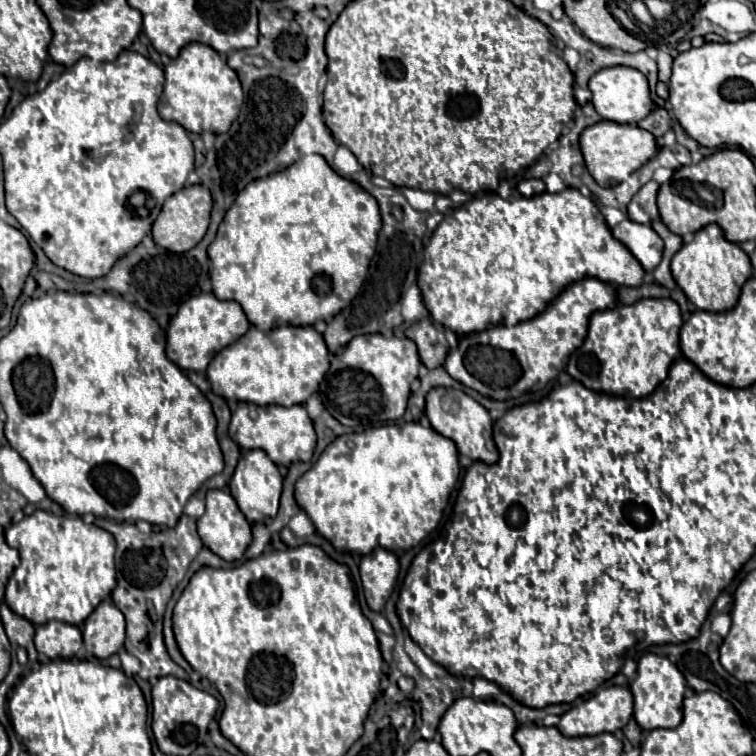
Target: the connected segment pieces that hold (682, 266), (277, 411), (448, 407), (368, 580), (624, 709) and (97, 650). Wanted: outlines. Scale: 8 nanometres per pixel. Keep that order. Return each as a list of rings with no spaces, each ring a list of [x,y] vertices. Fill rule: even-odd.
[[[707,225],[699,229],[693,241],[685,243],[671,261],[673,279],[683,289],[687,299],[703,311],[729,311],[737,305],[743,283],[751,277],[751,261],[747,253],[725,239],[717,225]]]
[[[239,403],[229,423],[229,437],[243,449],[263,449],[269,455],[269,459],[273,459],[273,463],[285,467],[289,467],[295,461],[311,461],[315,449],[313,423],[303,405],[259,407],[259,405]]]
[[[445,387],[431,389],[427,393],[425,415],[431,423],[431,427],[439,435],[451,439],[457,445],[457,451],[461,455],[467,455],[473,461],[483,461],[483,463],[489,463],[489,465],[499,459],[497,451],[487,451],[485,439],[483,439],[483,433],[491,431],[491,417],[487,413],[487,409],[483,405],[479,405],[475,399],[471,399],[467,393],[455,391],[455,389],[445,389]]]
[[[377,547],[369,555],[361,559],[359,565],[365,601],[371,611],[381,611],[385,601],[393,593],[397,575],[399,575],[399,561],[391,551]]]
[[[599,687],[593,697],[589,697],[587,701],[577,703],[573,709],[569,709],[567,713],[561,715],[561,721],[557,725],[557,729],[565,735],[565,737],[581,737],[581,735],[599,735],[599,733],[613,733],[617,729],[623,729],[627,725],[627,721],[633,715],[633,695],[629,689],[625,687]]]
[[[107,601],[99,603],[83,623],[83,641],[91,657],[107,659],[115,655],[125,641],[125,617]]]

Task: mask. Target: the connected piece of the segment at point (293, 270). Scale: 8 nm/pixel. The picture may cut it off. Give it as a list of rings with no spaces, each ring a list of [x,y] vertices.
[[[307,155],[297,159],[291,167],[287,167],[285,171],[277,171],[273,175],[269,175],[267,179],[257,179],[253,183],[249,183],[239,195],[237,201],[231,205],[231,209],[225,213],[217,237],[215,241],[209,245],[209,259],[211,259],[211,285],[213,285],[213,293],[217,295],[217,299],[221,301],[237,301],[241,305],[241,309],[245,311],[247,319],[251,325],[255,325],[257,329],[265,331],[265,317],[263,311],[267,311],[267,315],[273,321],[273,327],[281,327],[281,325],[315,325],[315,321],[319,319],[331,319],[333,315],[337,315],[341,309],[345,309],[351,299],[357,295],[357,291],[361,289],[365,275],[367,275],[367,267],[369,261],[375,253],[375,243],[377,243],[377,233],[381,229],[381,215],[379,215],[379,207],[377,201],[363,191],[359,185],[355,185],[353,181],[343,179],[341,175],[337,175],[327,161],[321,155]]]

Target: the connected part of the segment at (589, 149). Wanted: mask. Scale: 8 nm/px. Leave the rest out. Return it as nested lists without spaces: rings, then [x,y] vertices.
[[[599,121],[587,127],[581,133],[579,143],[585,167],[601,187],[611,187],[625,181],[635,169],[643,167],[657,153],[655,137],[649,131],[643,131],[637,125],[619,125],[613,121]]]

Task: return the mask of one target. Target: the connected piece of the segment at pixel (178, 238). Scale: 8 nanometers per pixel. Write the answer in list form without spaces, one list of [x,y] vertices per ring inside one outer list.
[[[189,185],[177,193],[173,193],[165,201],[159,217],[153,223],[151,233],[153,233],[155,243],[173,251],[173,253],[183,253],[183,251],[193,249],[203,239],[203,235],[207,233],[211,207],[213,207],[213,199],[211,199],[211,193],[205,185]]]

